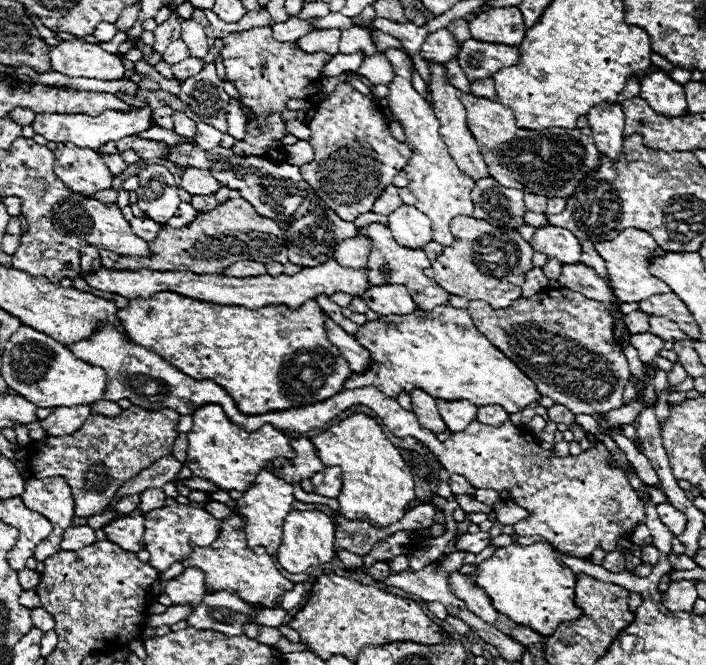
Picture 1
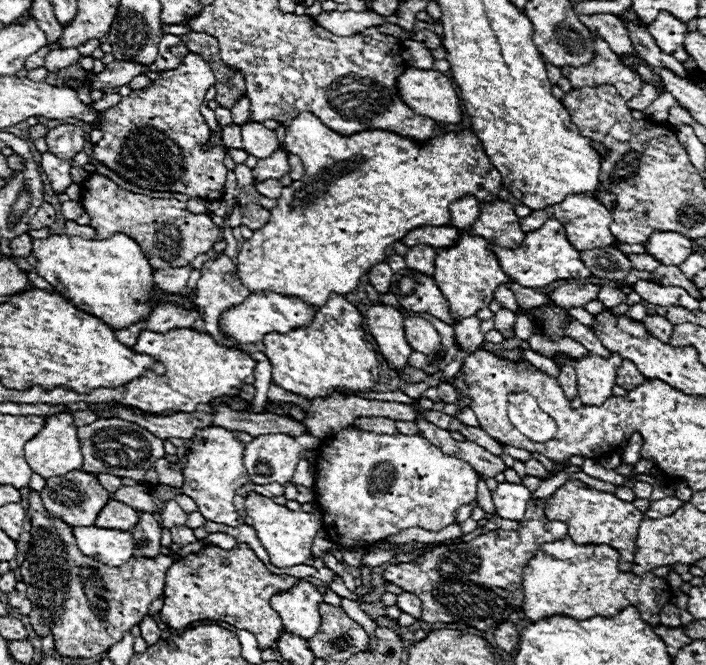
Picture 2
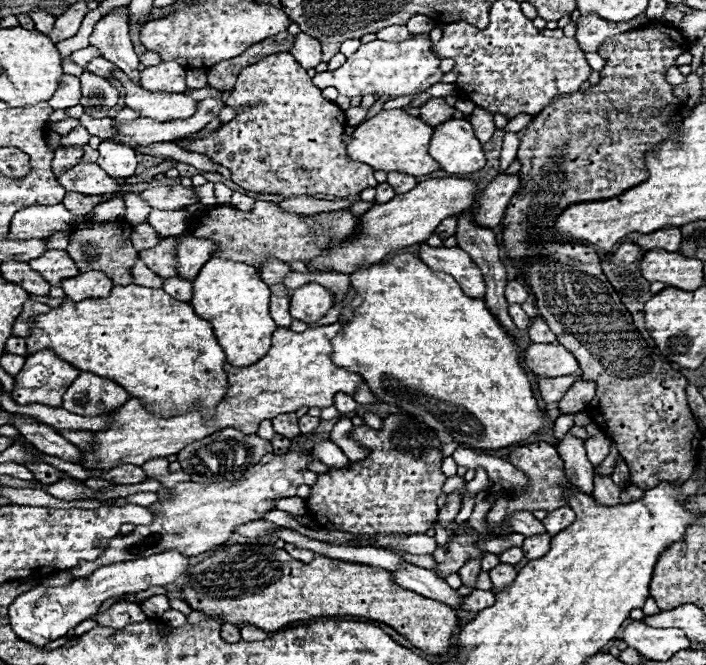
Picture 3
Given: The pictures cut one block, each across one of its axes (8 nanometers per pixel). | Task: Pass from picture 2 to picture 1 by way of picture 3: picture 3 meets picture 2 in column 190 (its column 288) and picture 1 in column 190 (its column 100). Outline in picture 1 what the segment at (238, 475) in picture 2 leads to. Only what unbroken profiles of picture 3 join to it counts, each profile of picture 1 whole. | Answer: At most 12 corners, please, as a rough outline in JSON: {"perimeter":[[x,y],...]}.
{"perimeter":[[224,518],[208,548],[182,566],[208,588],[272,608],[294,588],[262,546],[248,548],[244,520]]}

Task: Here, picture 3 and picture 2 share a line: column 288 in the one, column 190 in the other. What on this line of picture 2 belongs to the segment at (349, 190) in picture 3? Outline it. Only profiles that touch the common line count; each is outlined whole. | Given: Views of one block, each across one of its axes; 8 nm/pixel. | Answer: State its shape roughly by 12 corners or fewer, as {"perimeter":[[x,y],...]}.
{"perimeter":[[188,54],[100,114],[92,156],[140,188],[222,200],[226,146]]}

